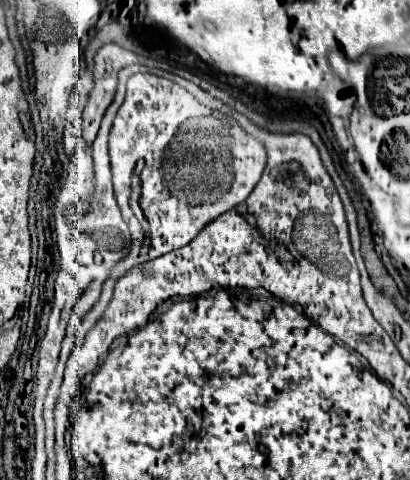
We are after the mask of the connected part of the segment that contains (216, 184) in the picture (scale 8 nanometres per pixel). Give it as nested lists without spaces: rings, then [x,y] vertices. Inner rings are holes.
[[[134,74],[128,80],[126,100],[120,106],[110,130],[108,146],[114,194],[122,216],[130,226],[132,248],[128,258],[112,268],[110,278],[104,282],[100,300],[80,320],[78,334],[66,334],[54,380],[64,378],[68,356],[74,350],[74,338],[76,346],[80,346],[84,336],[90,332],[90,326],[102,318],[114,294],[114,282],[118,282],[122,274],[142,262],[154,260],[166,252],[190,244],[206,224],[242,204],[260,182],[268,158],[266,146],[254,136],[246,134],[246,130],[242,130],[234,118],[228,119],[231,110],[226,104],[224,110],[204,106],[188,90],[156,74]],[[196,125],[200,128],[196,128]],[[144,240],[150,246],[146,254],[140,252]]]

